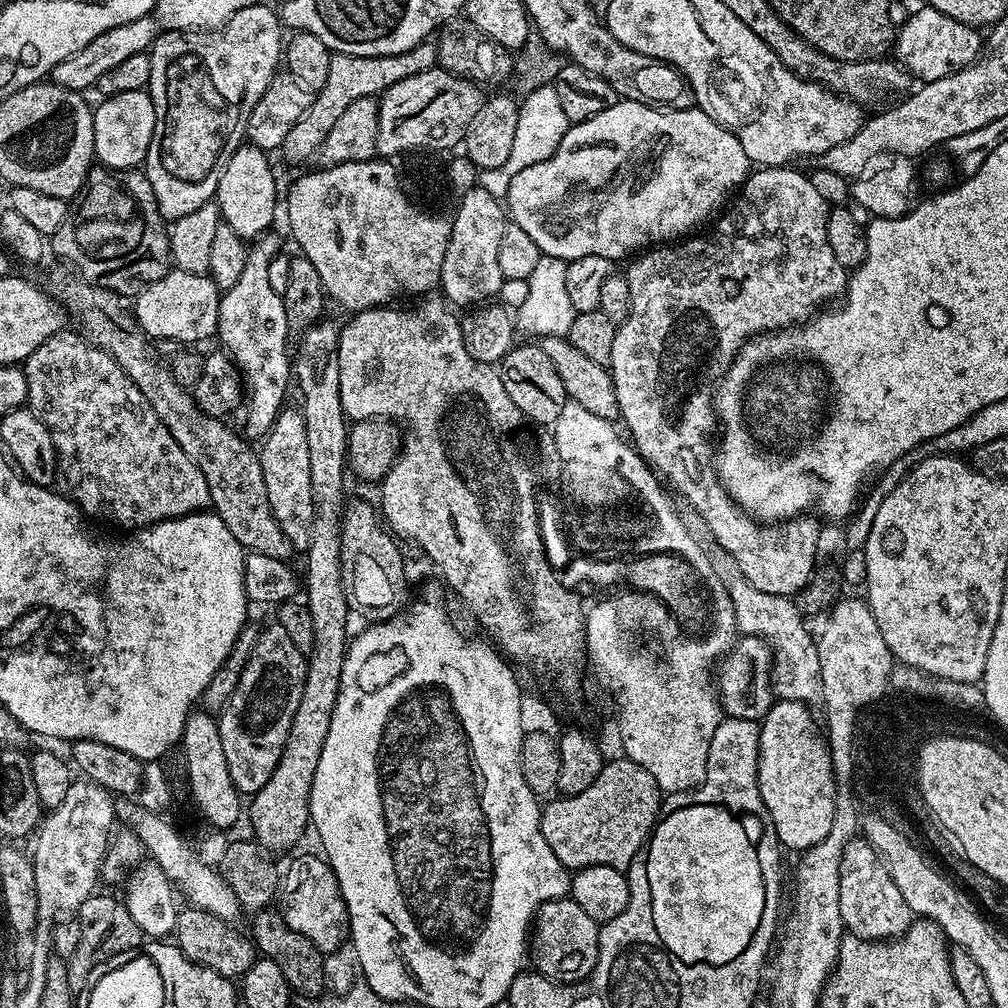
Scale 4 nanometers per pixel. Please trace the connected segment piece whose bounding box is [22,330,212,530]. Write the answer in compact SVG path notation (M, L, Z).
M65 330L52 336L46 342L42 342L42 346L38 346L38 350L34 350L34 354L30 354L22 364L28 391L27 407L43 422L46 430L50 430L50 438L56 447L58 476L62 484L64 480L65 489L63 488L63 491L68 499L80 509L85 517L105 516L106 519L121 524L124 530L139 530L150 524L157 524L160 520L173 520L179 516L188 516L192 512L205 511L211 505L212 499L202 470L198 470L198 466L184 453L182 446L178 446L178 442L174 442L170 430L166 430L166 426L160 421L158 414L154 414L150 402L146 402L146 398L142 398L142 390L138 390L138 386L134 386L134 382L130 382L130 378L124 373L122 366L118 366L116 359L110 353L103 352L101 348L96 348L93 344L88 343L83 335L73 332Z

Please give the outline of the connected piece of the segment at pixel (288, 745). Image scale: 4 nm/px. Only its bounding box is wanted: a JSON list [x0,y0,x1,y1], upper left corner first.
[251,318,350,854]

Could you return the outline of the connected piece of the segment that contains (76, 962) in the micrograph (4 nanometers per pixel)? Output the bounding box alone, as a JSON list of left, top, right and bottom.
[68,894,142,994]

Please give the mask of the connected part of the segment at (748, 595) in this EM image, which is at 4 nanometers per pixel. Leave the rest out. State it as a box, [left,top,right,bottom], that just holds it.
[710,547,822,706]

